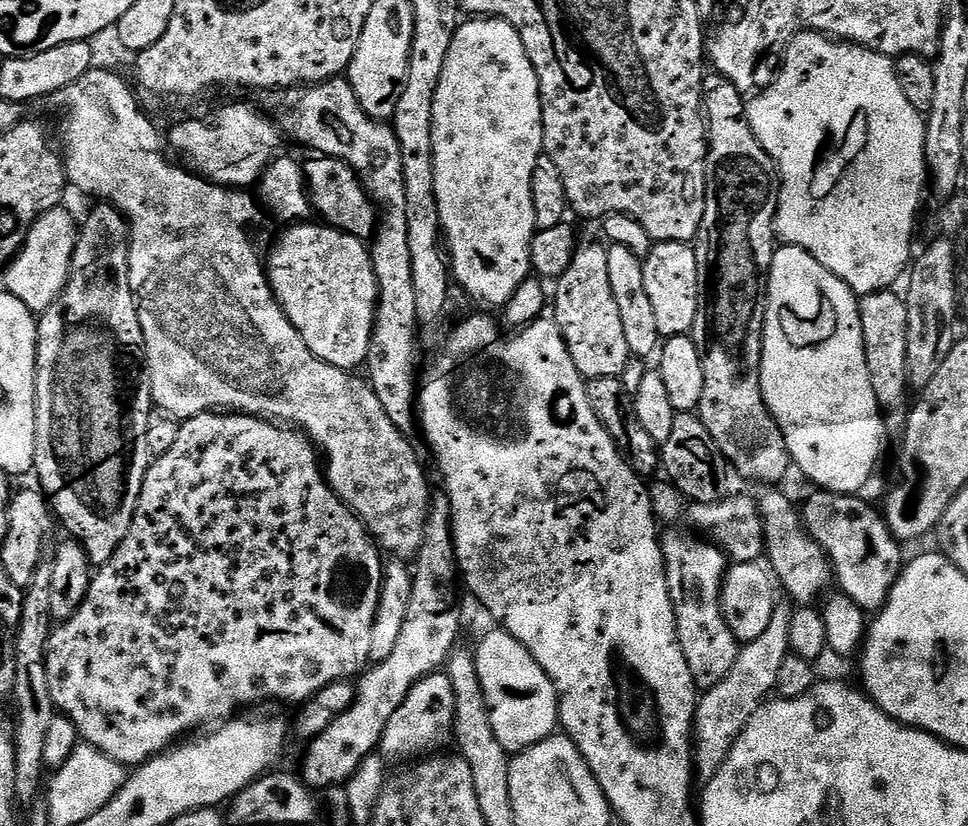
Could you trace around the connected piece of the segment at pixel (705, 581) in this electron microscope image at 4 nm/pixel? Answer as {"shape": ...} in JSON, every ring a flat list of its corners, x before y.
{"shape":[[680,530,665,531,660,542,676,615,676,633,697,689,716,688,718,682,730,674,730,666,734,666,742,647,726,622,720,601,724,597,724,578,728,574,730,560,719,544,691,531,676,531]]}

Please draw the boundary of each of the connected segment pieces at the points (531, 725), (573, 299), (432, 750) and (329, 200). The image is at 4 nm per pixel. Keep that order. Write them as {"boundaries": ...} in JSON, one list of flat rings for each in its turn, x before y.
{"boundaries":[[[495,630,484,636,484,641,474,648,478,678,482,682,488,703,494,738,502,742,509,754,525,752,530,746,542,742,557,731,560,723,560,698,552,679,538,666,538,662,508,632]],[[581,243,556,286,554,319,570,350,570,358,574,358,574,366,578,366,578,374,582,374,585,381,622,377,633,355,626,343,618,302,614,302,614,290,610,290,608,248,604,244]],[[443,671,433,672,431,676,422,678,410,690,406,702,398,706,394,718,386,726,380,739,379,755,389,765,408,766,421,758,439,753,444,743,449,743,456,723,456,694,450,678]],[[329,156,312,159,316,160,304,164,304,178,308,181,308,195,312,198,312,206,319,219,329,228,337,228,339,232,365,242,371,241,376,234,378,208,372,203,372,197,365,190,356,171,346,166,346,162]]]}

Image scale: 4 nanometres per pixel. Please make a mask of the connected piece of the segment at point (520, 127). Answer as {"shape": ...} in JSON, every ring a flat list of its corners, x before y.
{"shape":[[468,18,461,23,454,34,454,42,450,42,450,54,446,54,446,66,442,66,442,78,438,78,438,90,434,94,434,118,432,119,432,141,434,142,434,178,436,179,436,197,438,198,438,210,440,211,440,226,443,235,446,237,446,248,450,253,450,272,456,280,477,300,480,304,489,304,496,310,503,309,504,305,512,301,512,296,518,288,522,286,522,282,529,279,532,272,532,238,537,231,536,219,534,218,534,198,532,197,532,171,538,162,538,158,544,150,544,123,542,122,542,102,540,101,540,83,536,77,534,66,530,62,530,58,526,54,526,46,522,46,522,38,518,34,518,30,514,30,514,26,510,26,510,22,499,18]]}

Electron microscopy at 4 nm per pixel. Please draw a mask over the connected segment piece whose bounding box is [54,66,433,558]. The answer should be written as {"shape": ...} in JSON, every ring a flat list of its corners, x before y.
{"shape":[[93,66,85,76,78,78,78,82,74,82,70,86,63,88,61,92,56,93,54,103,60,107,60,112,64,115,62,159,67,183,71,187,73,184,78,191,85,192,88,196,100,196,96,198,112,204,128,222,130,229,130,239,128,241,128,249,130,250,130,290,136,295,136,308,138,309,138,318,144,335,144,357,148,363,153,405,161,413,167,414,180,422,194,418,203,412,222,412,242,416,259,416,262,420,279,422,284,426,295,426,322,453,323,459,326,461,328,485,364,521,364,527,368,529,377,545,385,553,392,552,388,554,396,558,415,557,424,542,428,511,432,506,433,489,428,488,428,476,424,473,424,468,420,465,420,460,416,457,411,442,408,441,411,439,405,433,400,432,398,426,394,426,394,422,390,422,386,410,382,410,382,402,378,402,378,394,374,394,371,383,367,379,361,378,359,380,356,377,359,375,353,374,351,371,322,362,308,349,306,342,302,342,302,334,298,334,298,330,294,330,290,318,286,318,282,306,276,301,276,295,272,292,272,285,268,283,268,274,265,261,262,259,262,252,260,256,255,242,252,241,251,234,248,233,248,227,256,220,257,197,248,190,233,190,223,188,217,184,210,184,203,176,198,176,187,167,177,163,166,151,165,133,163,131,159,132,152,125,151,118,140,109,140,104,136,101,137,93,134,90,133,92,118,73,111,72,108,68]]}

